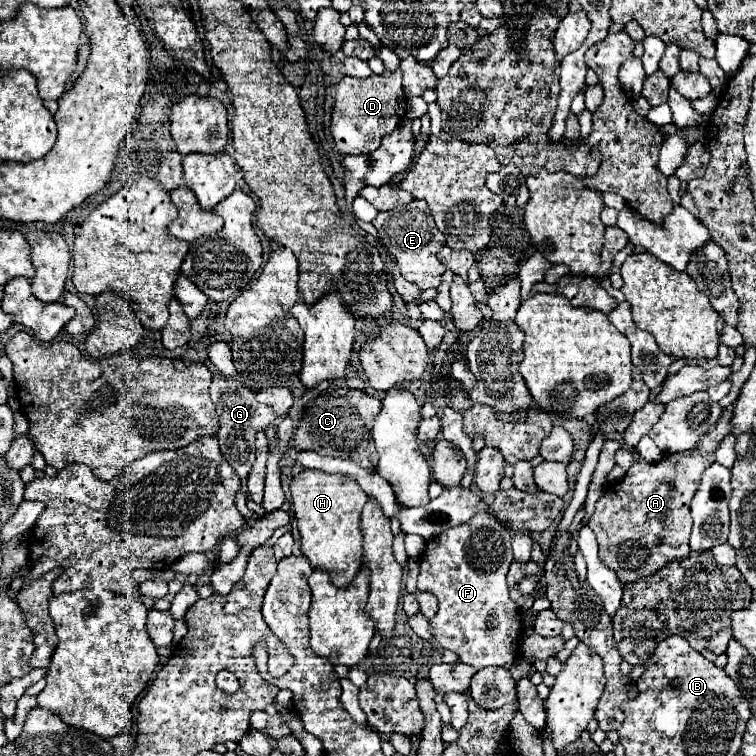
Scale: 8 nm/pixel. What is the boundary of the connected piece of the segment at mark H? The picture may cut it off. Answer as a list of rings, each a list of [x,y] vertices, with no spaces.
[[[303,470],[291,482],[293,516],[301,534],[301,552],[309,558],[315,570],[329,574],[331,584],[347,588],[361,570],[363,540],[361,540],[361,510],[367,502],[365,492],[347,476]]]

